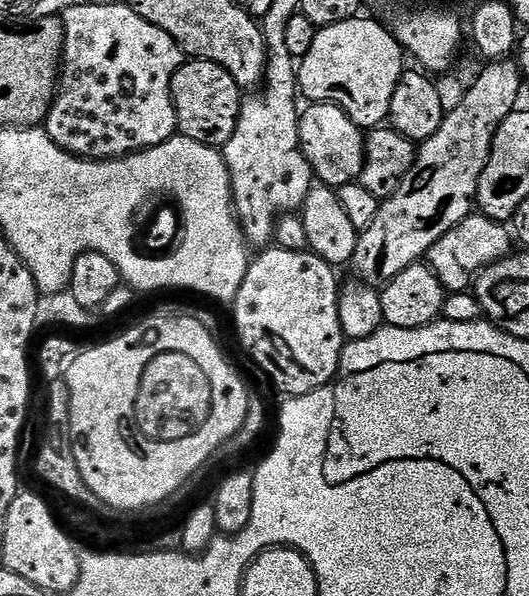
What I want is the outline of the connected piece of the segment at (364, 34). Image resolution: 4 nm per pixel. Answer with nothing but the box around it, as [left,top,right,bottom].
[297,16,405,128]

